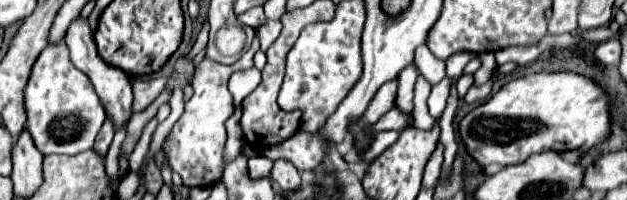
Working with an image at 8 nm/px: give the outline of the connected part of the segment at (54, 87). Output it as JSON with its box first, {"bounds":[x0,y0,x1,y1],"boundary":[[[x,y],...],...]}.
{"bounds":[25,40,105,154],"boundary":[[[65,40],[49,44],[35,60],[25,88],[27,132],[41,154],[79,154],[93,148],[95,136],[103,126],[105,110],[93,92],[91,80],[79,72],[71,60]]]}

